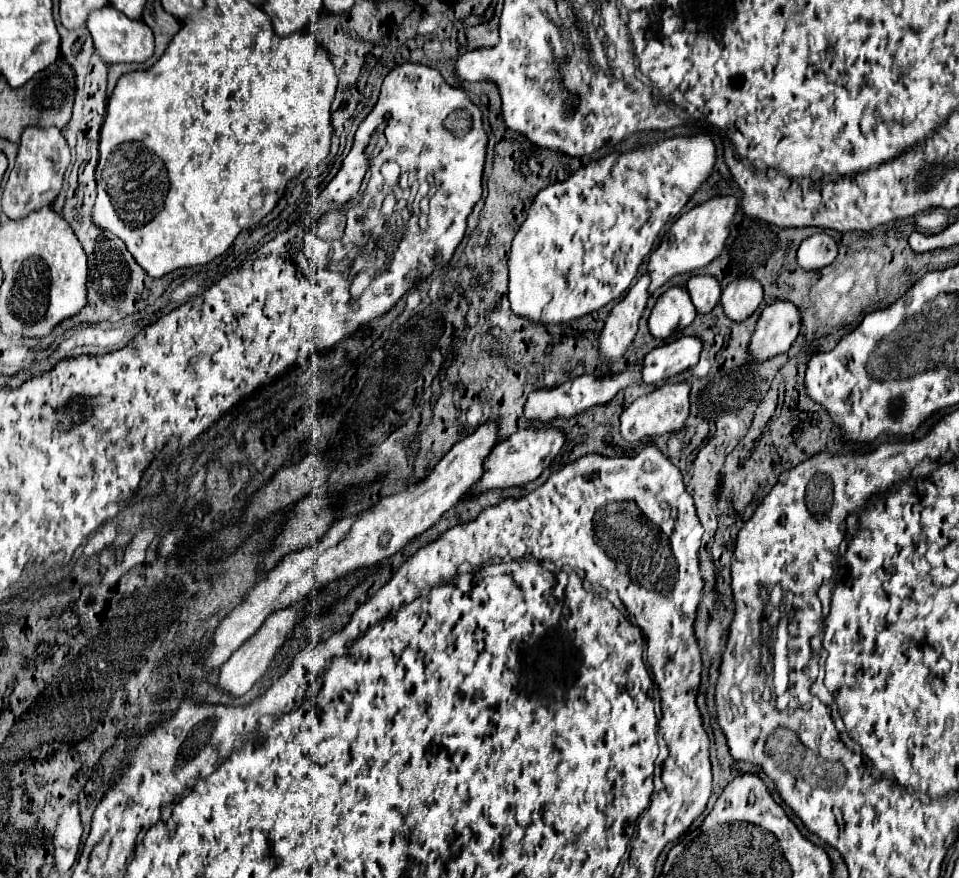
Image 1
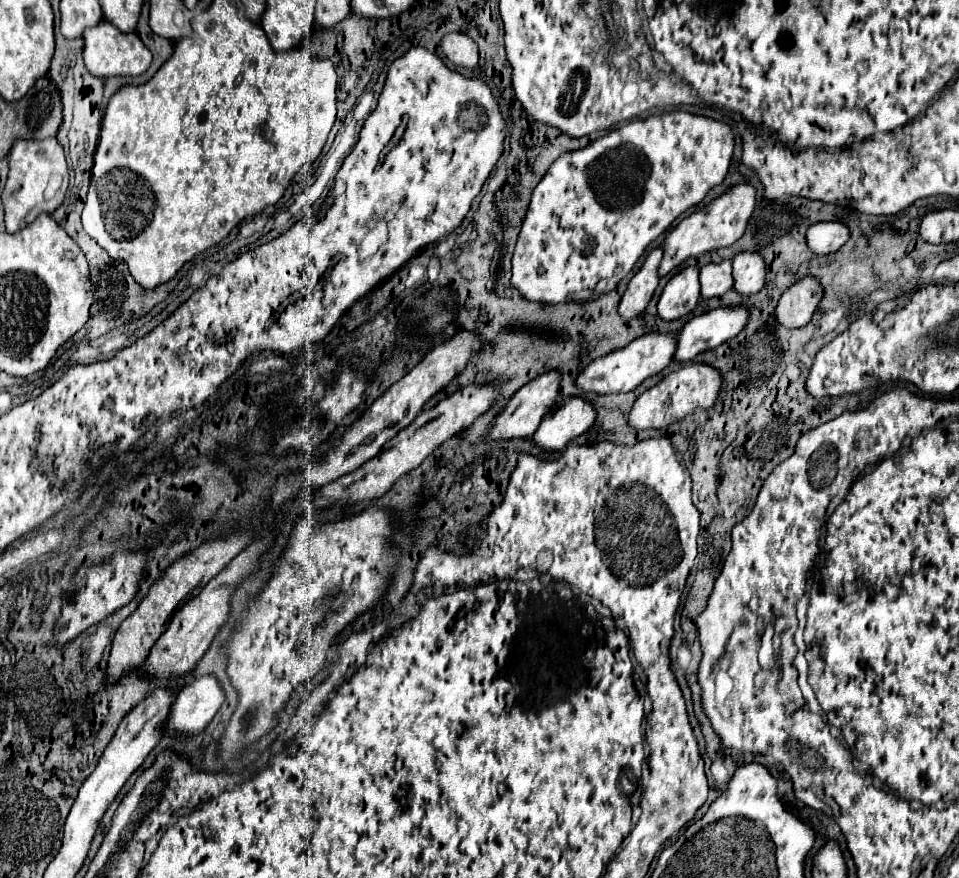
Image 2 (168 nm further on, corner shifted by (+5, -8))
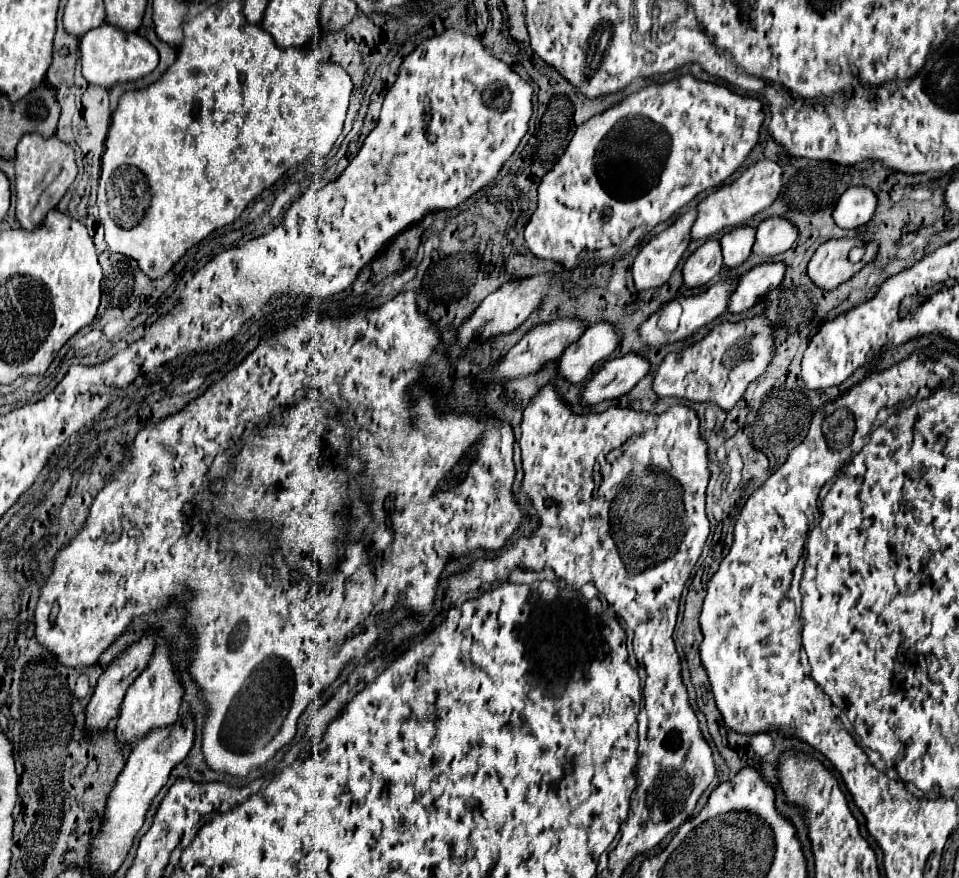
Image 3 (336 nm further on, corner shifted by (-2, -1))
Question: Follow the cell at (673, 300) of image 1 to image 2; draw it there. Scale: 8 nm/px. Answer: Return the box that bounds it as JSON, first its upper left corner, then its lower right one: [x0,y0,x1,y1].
[657,267,701,321]

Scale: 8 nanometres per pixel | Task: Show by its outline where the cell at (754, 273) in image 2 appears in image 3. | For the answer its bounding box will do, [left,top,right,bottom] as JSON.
[752,218,796,260]

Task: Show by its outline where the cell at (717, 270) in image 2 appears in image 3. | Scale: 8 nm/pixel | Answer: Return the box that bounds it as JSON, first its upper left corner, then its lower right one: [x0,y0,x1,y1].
[720,226,756,268]

